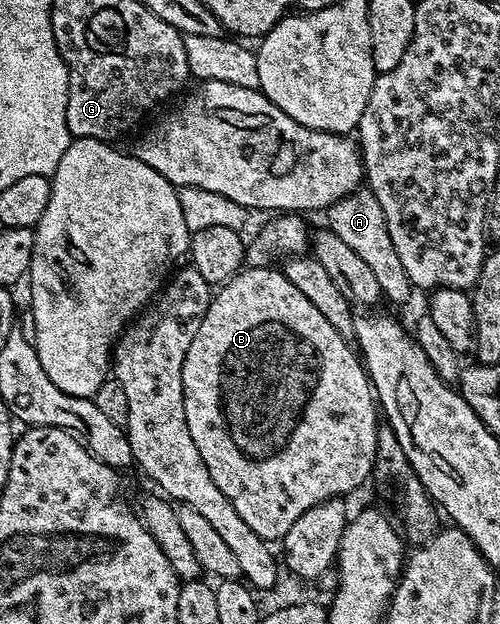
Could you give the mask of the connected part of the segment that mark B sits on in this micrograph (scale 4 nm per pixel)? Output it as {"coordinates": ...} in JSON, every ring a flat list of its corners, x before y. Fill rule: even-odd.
{"coordinates":[[268,265,242,269,241,273,214,293,213,301,203,316,203,324,199,324,199,332,195,332,191,348,187,348,187,360,183,360,183,408,187,412,187,432,191,432,195,448,199,448,199,456,203,456,203,464,207,464,211,480,215,480,219,492,231,500,231,508,239,512,247,528,251,528,255,536,273,544,276,538,277,541,284,539,291,524,295,524,303,512,332,498,344,499,345,494,359,489,371,478,377,447,379,403,373,383,365,372,365,363,351,345,350,339,331,326,327,316,323,316,323,312,319,312,319,308,315,308,315,304,311,304,311,300,307,300,307,296,295,288,295,284,291,284,291,280,287,280,284,272,269,269]]}

